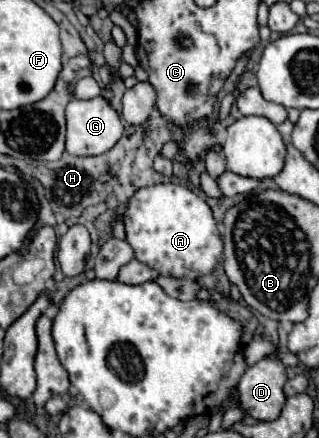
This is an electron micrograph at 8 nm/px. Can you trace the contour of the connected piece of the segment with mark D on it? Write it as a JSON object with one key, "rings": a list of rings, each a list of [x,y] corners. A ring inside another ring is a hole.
{"rings":[[[262,359],[248,367],[238,381],[240,409],[258,421],[274,421],[286,401],[282,391],[286,369],[278,359]]]}

